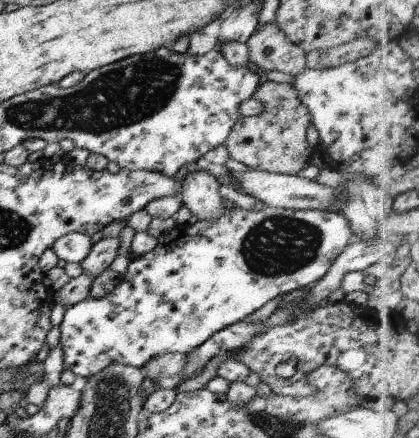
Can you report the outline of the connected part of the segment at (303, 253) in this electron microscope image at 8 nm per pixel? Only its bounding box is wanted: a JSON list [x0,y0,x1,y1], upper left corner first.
[58,206,353,377]

